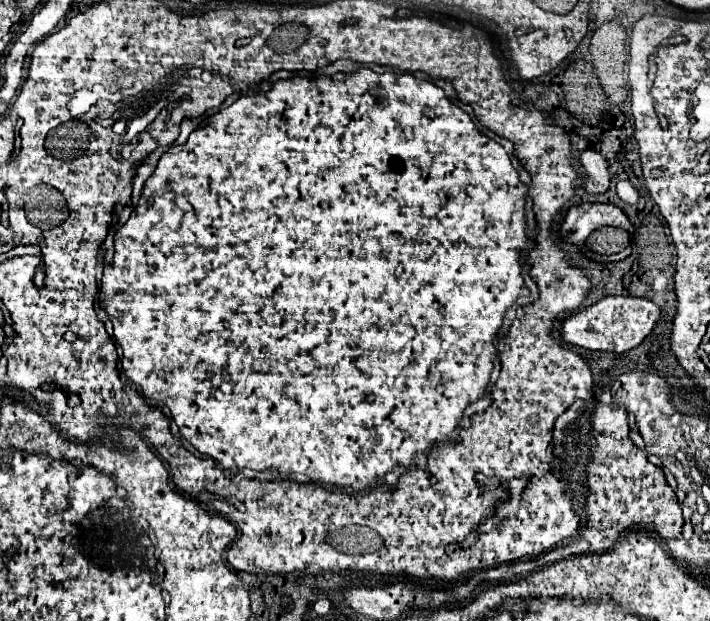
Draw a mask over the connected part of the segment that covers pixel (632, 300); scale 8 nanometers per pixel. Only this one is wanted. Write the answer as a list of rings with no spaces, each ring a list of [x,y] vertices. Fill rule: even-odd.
[[[604,297],[596,305],[570,315],[562,325],[564,341],[592,349],[592,351],[612,351],[612,353],[626,353],[638,347],[656,327],[662,309],[646,297]]]

